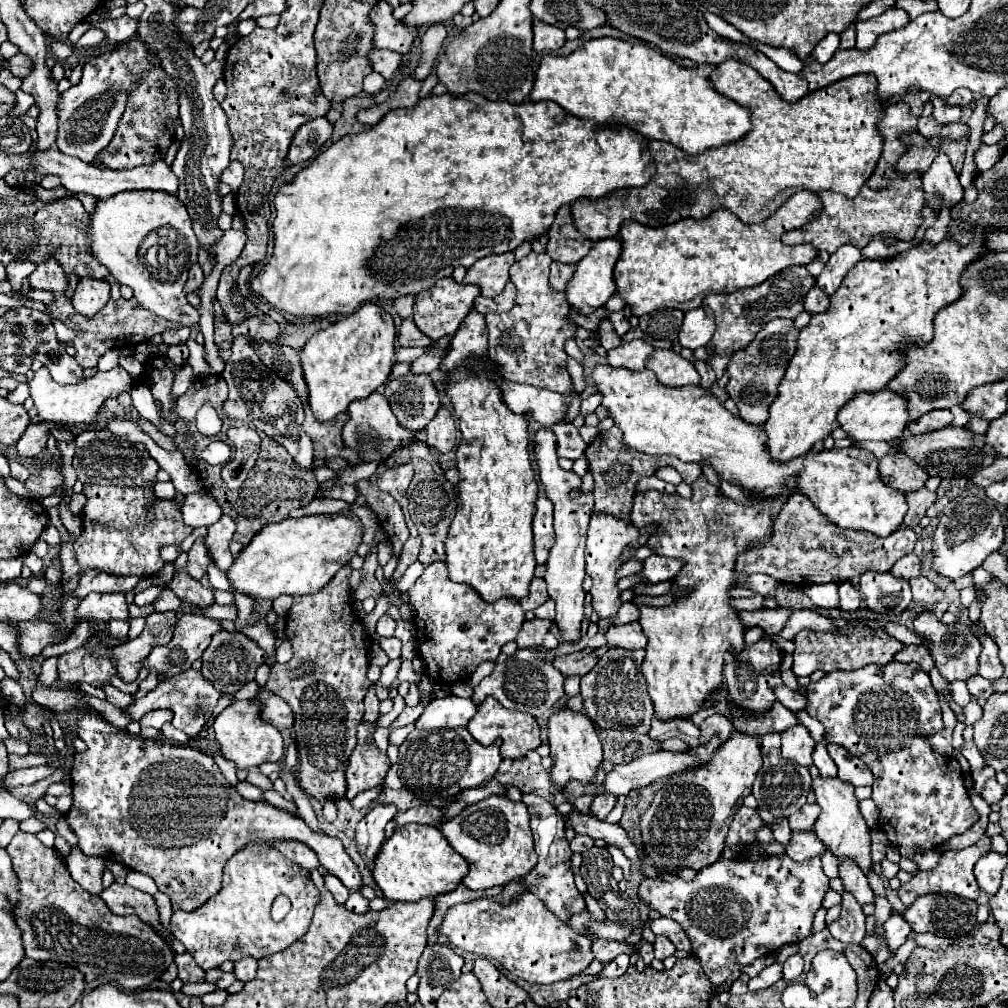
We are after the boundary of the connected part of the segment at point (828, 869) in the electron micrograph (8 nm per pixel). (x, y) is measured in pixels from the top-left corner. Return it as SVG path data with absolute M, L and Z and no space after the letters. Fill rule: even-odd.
M825 851L821 861L823 871L830 879L839 877L838 860L831 852Z

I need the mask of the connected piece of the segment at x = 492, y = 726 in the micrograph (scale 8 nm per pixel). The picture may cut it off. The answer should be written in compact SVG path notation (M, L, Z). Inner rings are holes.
M489 697L485 699L479 707L477 707L477 715L473 717L473 721L469 721L467 725L469 733L481 743L481 745L489 745L495 743L497 739L501 739L501 757L503 759L521 759L527 755L527 751L537 749L541 739L539 739L539 725L535 721L535 717L525 715L521 711L511 711L501 707L501 703L497 703L497 699Z

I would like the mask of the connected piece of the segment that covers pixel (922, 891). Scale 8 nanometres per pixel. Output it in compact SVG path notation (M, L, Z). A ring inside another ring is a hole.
M983 835L975 845L961 849L961 851L945 851L939 859L939 863L931 869L931 871L917 871L913 875L913 879L909 883L903 883L899 887L899 897L903 901L903 905L911 905L917 897L927 895L927 893L955 893L959 897L967 897L967 899L977 899L979 897L979 885L975 881L973 875L973 867L979 861L979 857L983 857L985 853L991 851L991 839L987 835Z

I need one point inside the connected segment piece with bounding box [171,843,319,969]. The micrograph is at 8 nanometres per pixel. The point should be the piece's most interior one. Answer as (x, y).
(236, 923)

